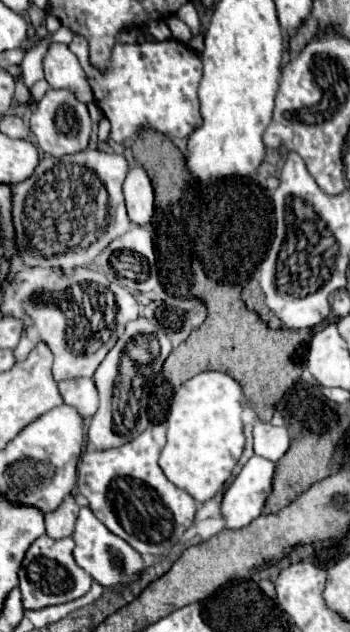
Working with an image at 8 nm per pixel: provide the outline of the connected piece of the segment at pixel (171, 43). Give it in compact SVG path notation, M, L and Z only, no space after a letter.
M75 36L69 48L79 58L89 78L97 106L103 110L103 114L107 110L107 120L111 122L111 138L115 142L133 138L141 126L155 128L169 138L187 138L195 128L203 124L197 98L203 66L201 58L189 50L189 46L177 40L115 44L111 70L99 70L89 62L89 46L83 36Z

